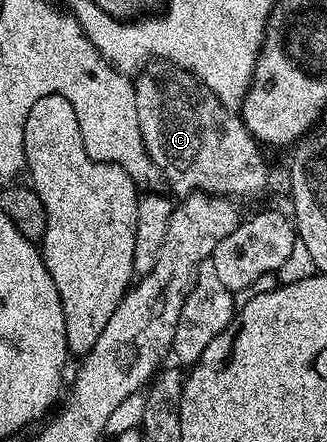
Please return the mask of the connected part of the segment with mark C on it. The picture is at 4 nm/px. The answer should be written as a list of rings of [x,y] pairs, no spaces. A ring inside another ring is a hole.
[[[151,60],[138,71],[133,79],[134,91],[136,92],[136,116],[140,119],[140,136],[144,136],[144,144],[148,148],[148,156],[158,167],[162,169],[163,179],[178,193],[178,196],[187,194],[212,194],[231,200],[238,198],[250,198],[253,194],[258,194],[266,186],[266,162],[262,159],[259,143],[246,131],[246,125],[242,123],[241,117],[231,107],[224,106],[220,99],[214,97],[197,78],[193,78],[187,70],[181,70],[180,67],[174,66],[171,62],[161,60]]]

